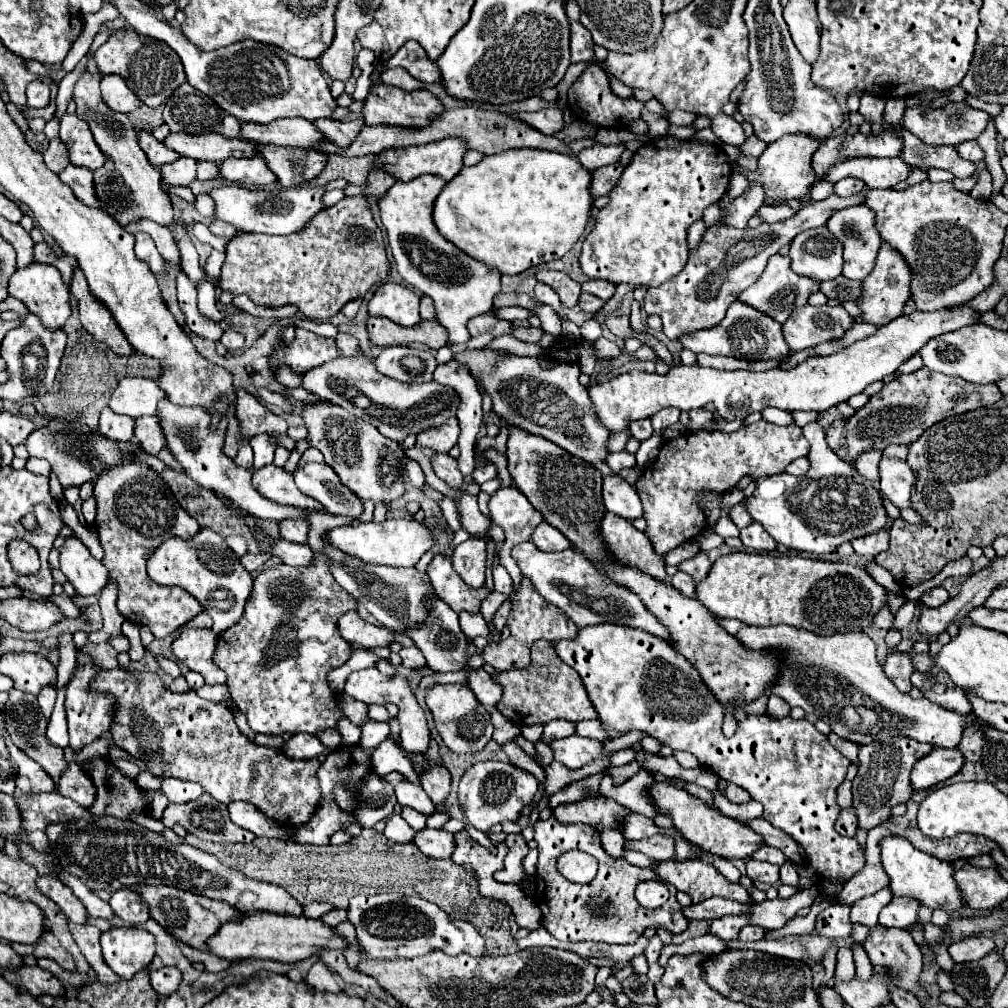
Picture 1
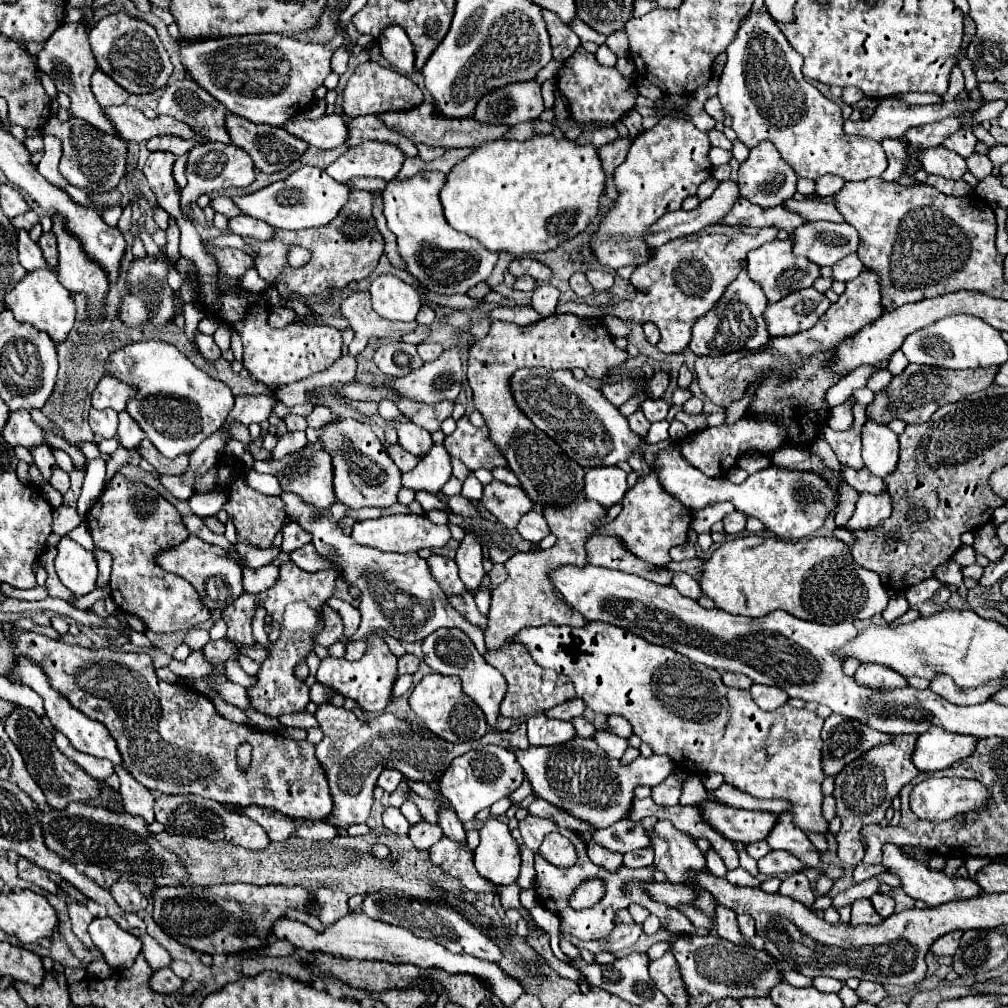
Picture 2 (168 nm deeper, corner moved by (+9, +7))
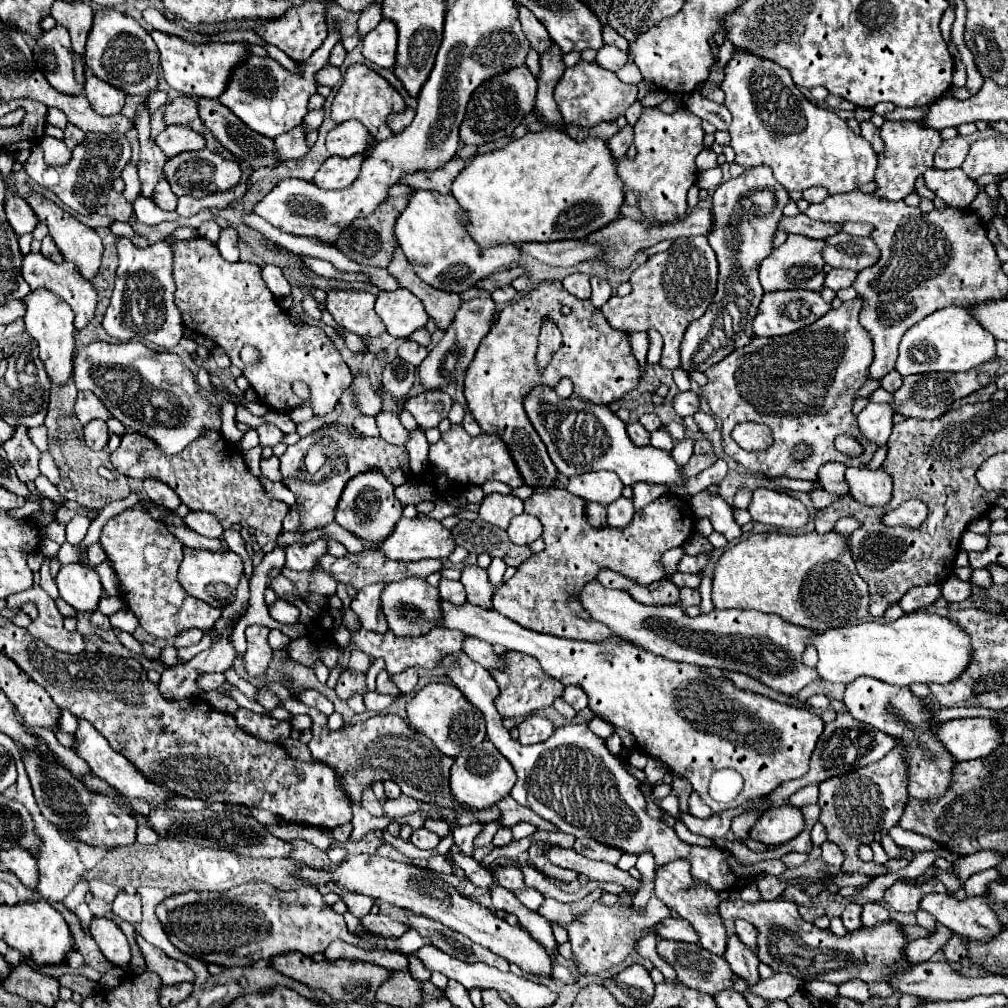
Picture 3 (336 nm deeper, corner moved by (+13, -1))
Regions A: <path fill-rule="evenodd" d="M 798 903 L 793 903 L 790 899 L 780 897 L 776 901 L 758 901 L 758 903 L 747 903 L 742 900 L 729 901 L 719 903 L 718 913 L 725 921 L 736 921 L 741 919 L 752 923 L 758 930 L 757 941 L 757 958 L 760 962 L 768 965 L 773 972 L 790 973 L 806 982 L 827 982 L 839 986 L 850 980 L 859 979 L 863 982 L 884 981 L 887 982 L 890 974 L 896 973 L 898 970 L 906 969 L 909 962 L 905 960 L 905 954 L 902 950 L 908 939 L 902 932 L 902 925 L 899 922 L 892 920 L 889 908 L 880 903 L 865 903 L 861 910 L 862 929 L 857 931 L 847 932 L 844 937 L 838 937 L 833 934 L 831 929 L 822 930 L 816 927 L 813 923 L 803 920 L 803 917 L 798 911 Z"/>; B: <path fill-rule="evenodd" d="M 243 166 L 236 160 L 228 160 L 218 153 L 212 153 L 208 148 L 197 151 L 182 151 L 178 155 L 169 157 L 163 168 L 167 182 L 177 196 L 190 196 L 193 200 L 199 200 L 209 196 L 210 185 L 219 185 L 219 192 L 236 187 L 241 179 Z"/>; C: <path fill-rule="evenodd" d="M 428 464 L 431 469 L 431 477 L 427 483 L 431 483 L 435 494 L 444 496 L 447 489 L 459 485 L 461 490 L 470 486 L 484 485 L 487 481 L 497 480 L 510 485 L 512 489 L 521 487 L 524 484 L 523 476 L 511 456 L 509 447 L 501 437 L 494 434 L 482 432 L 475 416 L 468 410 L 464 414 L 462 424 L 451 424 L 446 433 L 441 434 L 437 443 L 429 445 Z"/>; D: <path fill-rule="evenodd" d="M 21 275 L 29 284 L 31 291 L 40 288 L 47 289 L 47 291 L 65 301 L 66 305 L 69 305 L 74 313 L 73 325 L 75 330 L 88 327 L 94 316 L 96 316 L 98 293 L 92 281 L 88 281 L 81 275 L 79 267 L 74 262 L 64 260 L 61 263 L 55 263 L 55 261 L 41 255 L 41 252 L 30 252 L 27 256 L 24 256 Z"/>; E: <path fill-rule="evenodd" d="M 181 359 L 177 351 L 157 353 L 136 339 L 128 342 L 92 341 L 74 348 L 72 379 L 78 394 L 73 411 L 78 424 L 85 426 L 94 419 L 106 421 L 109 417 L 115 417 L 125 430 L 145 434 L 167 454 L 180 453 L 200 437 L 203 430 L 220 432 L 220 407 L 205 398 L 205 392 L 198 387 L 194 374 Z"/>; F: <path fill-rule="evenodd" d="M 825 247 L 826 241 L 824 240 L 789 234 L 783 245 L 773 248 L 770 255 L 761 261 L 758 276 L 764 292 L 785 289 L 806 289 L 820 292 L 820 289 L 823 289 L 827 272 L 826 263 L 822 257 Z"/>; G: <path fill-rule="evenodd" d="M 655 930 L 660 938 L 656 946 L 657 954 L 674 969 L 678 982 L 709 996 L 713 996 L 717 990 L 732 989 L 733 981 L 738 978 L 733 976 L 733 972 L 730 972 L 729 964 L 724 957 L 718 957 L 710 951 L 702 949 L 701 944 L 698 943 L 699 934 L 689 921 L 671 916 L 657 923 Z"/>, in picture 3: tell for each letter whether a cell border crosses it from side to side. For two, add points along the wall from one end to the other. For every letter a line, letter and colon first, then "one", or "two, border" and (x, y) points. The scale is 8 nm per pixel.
A: two, border (891, 919), (888, 923), (862, 927)
B: one
C: two, border (462, 424), (472, 435), (479, 434), (481, 431)
D: one
E: two, border (78, 392), (81, 390), (90, 391), (101, 402), (110, 416)
F: one
G: two, border (660, 940), (664, 938), (668, 940), (697, 942)

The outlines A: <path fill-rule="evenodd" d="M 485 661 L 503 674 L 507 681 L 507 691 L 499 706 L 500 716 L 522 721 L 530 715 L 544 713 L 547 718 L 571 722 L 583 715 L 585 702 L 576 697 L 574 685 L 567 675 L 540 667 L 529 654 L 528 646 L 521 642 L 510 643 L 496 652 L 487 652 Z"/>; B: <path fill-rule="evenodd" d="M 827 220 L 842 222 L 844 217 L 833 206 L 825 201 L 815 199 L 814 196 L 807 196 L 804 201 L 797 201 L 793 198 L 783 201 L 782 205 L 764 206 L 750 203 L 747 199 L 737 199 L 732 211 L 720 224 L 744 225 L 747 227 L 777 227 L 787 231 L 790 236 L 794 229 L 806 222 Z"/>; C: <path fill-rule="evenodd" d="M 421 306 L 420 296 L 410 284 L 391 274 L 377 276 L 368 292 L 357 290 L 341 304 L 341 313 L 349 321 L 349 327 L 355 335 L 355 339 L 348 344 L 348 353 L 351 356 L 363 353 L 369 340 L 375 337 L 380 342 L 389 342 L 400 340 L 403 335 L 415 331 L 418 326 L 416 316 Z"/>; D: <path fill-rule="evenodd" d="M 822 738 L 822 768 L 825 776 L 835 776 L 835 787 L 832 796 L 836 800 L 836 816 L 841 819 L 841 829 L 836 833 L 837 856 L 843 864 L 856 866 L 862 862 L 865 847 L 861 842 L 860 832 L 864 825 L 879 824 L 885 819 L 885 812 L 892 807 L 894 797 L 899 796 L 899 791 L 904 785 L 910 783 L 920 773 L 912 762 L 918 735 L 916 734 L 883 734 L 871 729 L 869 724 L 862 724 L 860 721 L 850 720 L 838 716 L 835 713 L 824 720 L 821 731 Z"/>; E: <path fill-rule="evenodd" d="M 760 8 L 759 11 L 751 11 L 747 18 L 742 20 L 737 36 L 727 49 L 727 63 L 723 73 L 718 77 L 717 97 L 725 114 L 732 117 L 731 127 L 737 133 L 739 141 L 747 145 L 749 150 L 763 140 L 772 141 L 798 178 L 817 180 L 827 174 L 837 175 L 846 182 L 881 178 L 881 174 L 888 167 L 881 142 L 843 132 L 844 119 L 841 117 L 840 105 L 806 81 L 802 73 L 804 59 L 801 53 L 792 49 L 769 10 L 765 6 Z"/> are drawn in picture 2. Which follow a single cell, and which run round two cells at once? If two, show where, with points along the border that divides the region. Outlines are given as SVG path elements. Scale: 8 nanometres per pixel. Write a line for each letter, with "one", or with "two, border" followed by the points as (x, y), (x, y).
A: two, border (575, 697), (559, 703), (543, 712)
B: two, border (781, 205), (800, 214), (806, 221)
C: two, border (368, 292), (371, 306), (381, 316), (395, 320), (415, 320)
D: two, border (892, 737), (873, 745), (857, 756), (836, 776)
E: one

